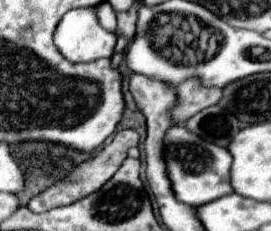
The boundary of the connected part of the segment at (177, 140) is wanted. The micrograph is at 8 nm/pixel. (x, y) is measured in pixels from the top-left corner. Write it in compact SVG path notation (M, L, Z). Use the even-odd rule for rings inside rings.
M183 125L173 127L167 133L165 159L167 159L167 169L169 169L173 191L181 203L187 203L191 207L201 207L223 195L233 193L231 179L229 179L229 169L231 169L231 159L233 159L231 153L225 147L203 141L195 133L187 131Z

